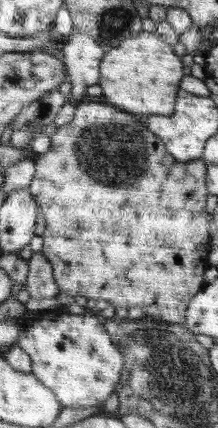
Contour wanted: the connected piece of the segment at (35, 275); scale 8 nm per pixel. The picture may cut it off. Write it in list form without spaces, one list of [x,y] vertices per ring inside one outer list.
[[[43,252],[34,254],[29,260],[27,290],[34,299],[52,299],[61,294],[61,287],[55,278],[54,264]]]

